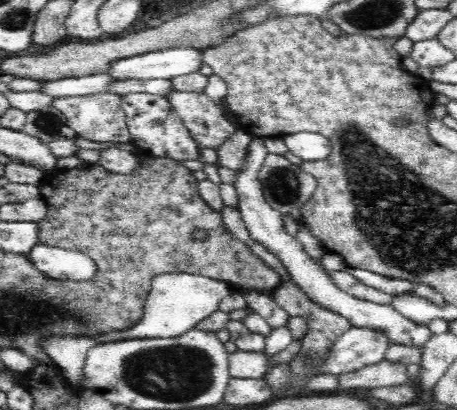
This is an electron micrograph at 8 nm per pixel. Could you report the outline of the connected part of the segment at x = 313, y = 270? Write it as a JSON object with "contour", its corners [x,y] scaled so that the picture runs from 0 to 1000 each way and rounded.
{"contour":[[[556,329],[543,361],[540,400],[525,422],[516,424],[516,439],[510,451],[516,476],[521,476],[521,510],[551,583],[580,600],[580,605],[597,615],[617,637],[619,649],[626,651],[628,668],[637,673],[637,683],[687,739],[759,776],[770,798],[838,805],[858,837],[886,839],[888,844],[928,844],[930,834],[947,817],[937,795],[902,785],[902,780],[867,759],[856,741],[823,741],[807,732],[792,732],[740,702],[740,695],[731,690],[731,680],[718,671],[713,654],[670,620],[665,602],[648,588],[646,576],[628,571],[621,539],[617,539],[617,524],[586,498],[575,476],[571,444],[567,441],[569,410],[578,402],[586,376],[589,371],[575,337]]]}

